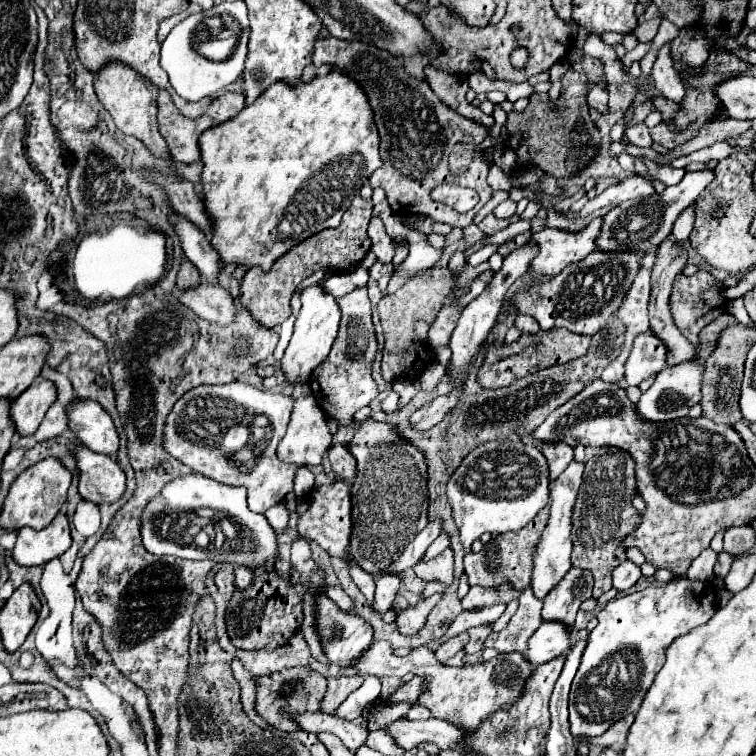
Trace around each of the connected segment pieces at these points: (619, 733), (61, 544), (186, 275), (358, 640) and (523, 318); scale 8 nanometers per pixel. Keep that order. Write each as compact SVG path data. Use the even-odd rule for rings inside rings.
M629 714L626 715L626 719L622 719L622 721L618 721L618 723L614 723L606 733L602 733L602 735L598 735L598 737L586 737L586 743L590 745L590 743L596 743L596 745L602 745L602 747L624 747L624 743L626 743L626 735L628 735L628 731L630 731L630 725L634 723L635 715Z
M58 513L54 521L44 529L22 527L18 531L18 541L12 549L16 563L32 567L44 565L54 557L60 557L72 545L70 521L66 513Z
M182 261L178 281L176 281L178 289L192 289L192 287L198 287L200 283L202 283L202 279L200 279L198 269L194 269L194 265L190 261Z
M320 587L314 589L314 627L320 637L324 655L330 659L330 663L344 667L344 669L354 667L358 663L358 659L370 649L372 639L374 639L374 629L368 621L364 621L356 613L342 611Z
M520 315L520 317L516 317L516 321L514 321L514 327L518 329L518 331L522 331L522 333L538 333L540 331L540 325L534 321L534 317L530 317L530 315Z

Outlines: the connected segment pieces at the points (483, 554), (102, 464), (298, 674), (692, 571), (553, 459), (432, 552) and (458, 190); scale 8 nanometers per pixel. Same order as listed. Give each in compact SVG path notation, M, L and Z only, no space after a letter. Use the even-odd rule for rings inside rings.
M542 509L526 529L520 529L518 533L502 533L494 539L490 539L482 551L468 553L464 557L464 571L468 575L470 585L482 585L482 587L494 587L504 581L510 581L516 589L526 589L530 585L530 569L532 569L532 551L534 545L546 525L548 509Z
M78 445L76 459L80 471L78 491L86 501L102 505L114 503L124 495L126 475L112 457L92 453L84 445Z
M296 665L290 669L276 671L266 677L258 677L258 699L256 699L256 711L276 729L280 731L300 731L300 725L296 723L296 715L302 713L320 713L320 703L326 695L326 677L318 671Z
M708 547L706 551L702 551L702 553L692 561L686 577L688 577L690 581L712 581L712 577L714 577L712 567L714 567L714 563L716 563L716 557L718 557L718 553Z
M558 441L558 443L542 443L538 445L538 449L544 453L544 457L548 459L548 467L550 467L550 479L554 481L554 477L558 477L566 467L568 463L572 461L572 447L566 445L564 441Z
M442 531L442 533L440 533L440 535L438 535L434 541L432 541L432 545L426 549L424 557L426 557L426 559L432 559L432 557L440 555L440 553L442 553L442 551L444 551L448 545L450 545L450 535L448 535L448 533L444 535L444 531Z
M446 183L446 185L438 185L432 191L432 199L440 201L448 207L458 207L460 212L468 212L476 206L479 196L474 189L466 189L466 187L460 187L460 185Z

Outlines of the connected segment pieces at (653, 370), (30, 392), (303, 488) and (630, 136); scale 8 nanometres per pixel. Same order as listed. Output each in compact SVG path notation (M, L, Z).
M652 331L638 333L632 343L632 353L624 365L626 383L640 385L644 379L660 373L666 367L666 353L666 343Z
M34 381L18 401L12 403L12 419L20 435L32 435L42 423L46 411L56 401L56 385L52 381Z
M306 467L298 469L296 479L294 479L294 493L296 493L298 497L302 497L302 495L310 493L312 489L314 489L314 475L312 475L312 471L306 469Z
M636 123L626 131L626 139L636 147L650 147L652 139L648 133L648 127L644 123Z

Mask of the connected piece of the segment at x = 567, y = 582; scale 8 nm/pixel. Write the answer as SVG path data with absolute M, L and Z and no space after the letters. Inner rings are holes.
M572 567L564 579L544 597L542 617L546 621L562 621L572 627L580 603L592 597L592 585L594 577L588 569Z

